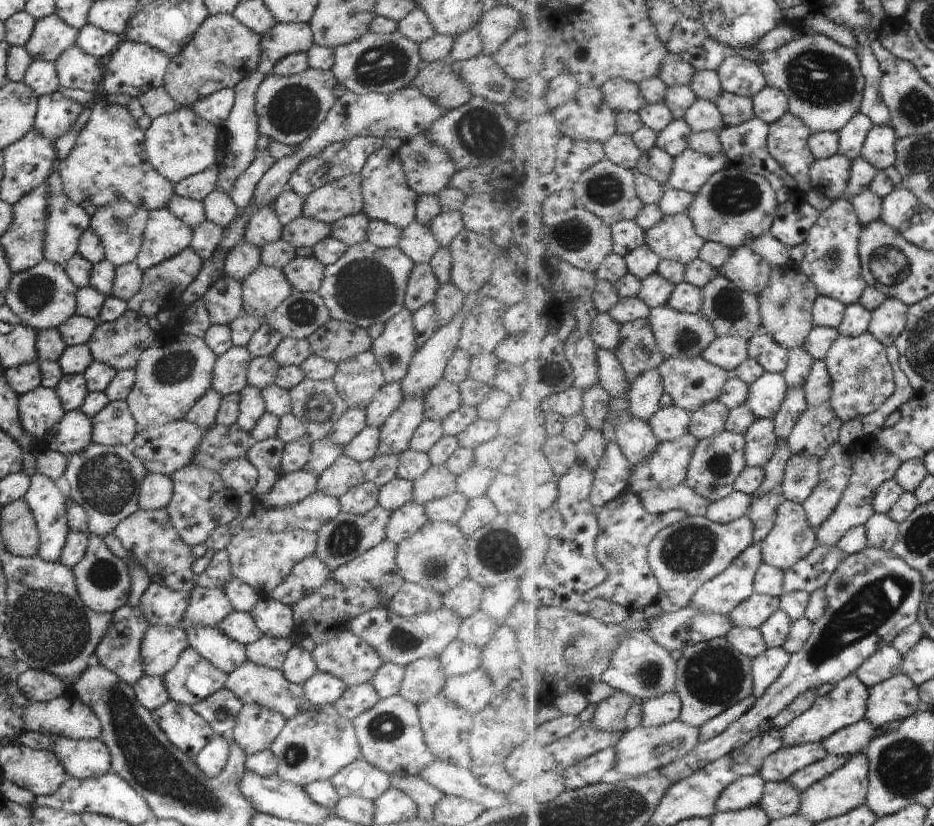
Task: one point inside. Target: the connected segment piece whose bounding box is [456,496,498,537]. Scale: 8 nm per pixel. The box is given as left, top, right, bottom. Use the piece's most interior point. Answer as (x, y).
(480, 510)

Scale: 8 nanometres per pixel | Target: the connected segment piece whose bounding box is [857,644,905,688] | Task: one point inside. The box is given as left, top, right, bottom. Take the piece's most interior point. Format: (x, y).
(888, 662)

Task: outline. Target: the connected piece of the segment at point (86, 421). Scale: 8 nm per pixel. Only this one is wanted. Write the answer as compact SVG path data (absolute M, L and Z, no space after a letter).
M80 409L64 412L64 416L46 432L49 448L68 457L84 450L93 442L90 420Z

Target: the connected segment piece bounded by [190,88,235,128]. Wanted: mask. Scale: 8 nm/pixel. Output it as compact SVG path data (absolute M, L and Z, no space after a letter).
M224 88L192 104L192 112L218 128L226 122L235 100L233 89Z

